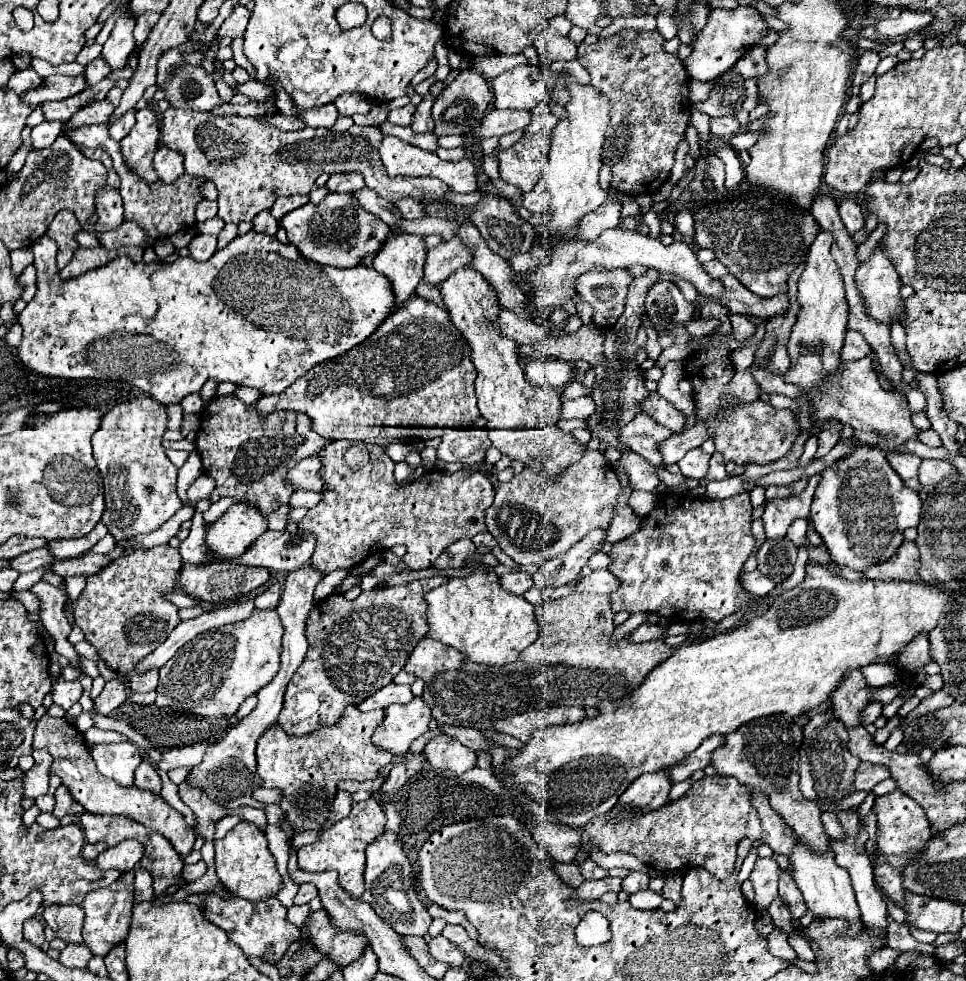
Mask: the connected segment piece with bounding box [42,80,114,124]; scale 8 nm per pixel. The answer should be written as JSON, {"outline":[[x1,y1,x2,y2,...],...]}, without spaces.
{"outline":[[102,80,100,84,96,84,94,88,86,88,84,92,80,94,74,94,66,100,60,100,60,102,46,102,42,104,42,110,44,110,44,118,46,120,58,120,58,122,68,122,80,108,88,106,92,100,102,100,106,98,108,90,114,86,114,82,110,80]]}

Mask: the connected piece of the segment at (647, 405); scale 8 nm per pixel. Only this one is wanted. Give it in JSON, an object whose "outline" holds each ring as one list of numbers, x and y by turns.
{"outline":[[650,392,642,402,640,402,644,412,650,412,650,416,654,416,654,420,666,428,670,428,672,432,680,432,686,418,674,408,674,404,670,404,668,400,664,400,658,392]]}

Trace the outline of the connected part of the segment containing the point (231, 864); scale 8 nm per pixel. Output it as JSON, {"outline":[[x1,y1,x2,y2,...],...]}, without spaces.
{"outline":[[242,820,224,838,214,840,214,852,216,874,232,894,246,900,262,900,274,896,282,888,282,878,276,870,276,860,268,850,266,836,256,824]]}

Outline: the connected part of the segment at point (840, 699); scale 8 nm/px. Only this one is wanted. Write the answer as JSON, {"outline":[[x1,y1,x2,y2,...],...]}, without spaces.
{"outline":[[850,672,850,676,846,676,846,684,838,688,838,692,834,694,834,700,830,702,836,708,836,716,848,728,856,728,856,726,862,726,860,714,872,702,872,694,874,694,874,688,864,680,862,674]]}

